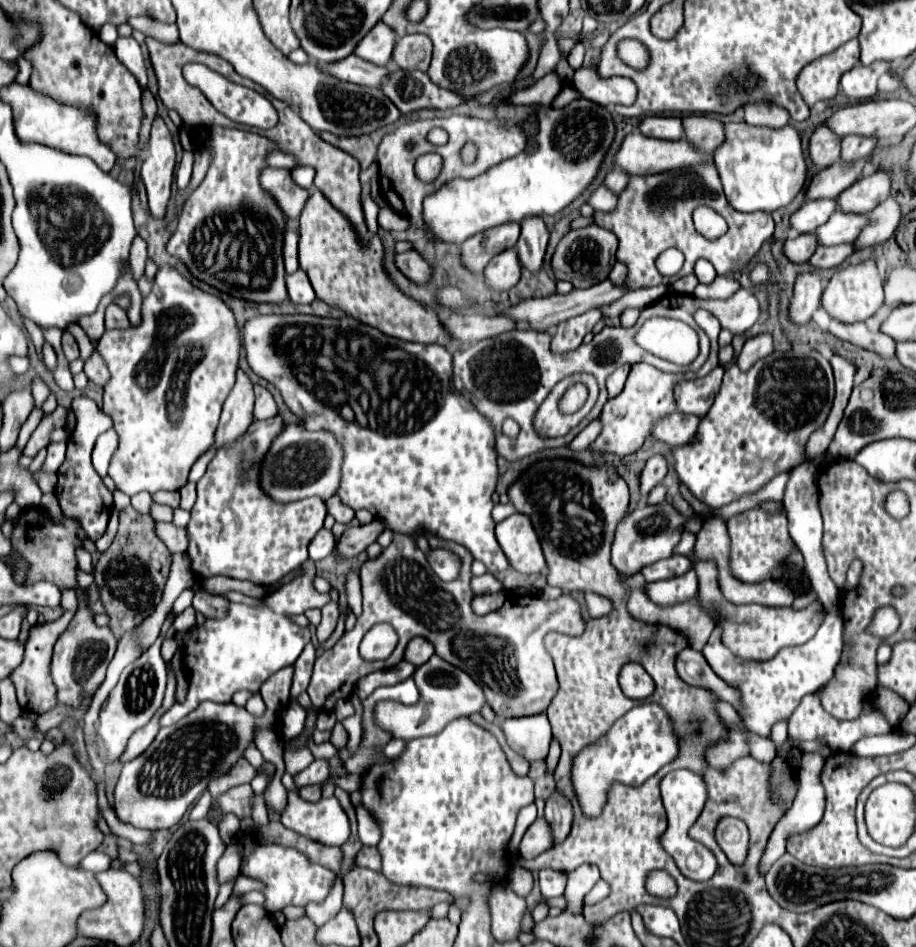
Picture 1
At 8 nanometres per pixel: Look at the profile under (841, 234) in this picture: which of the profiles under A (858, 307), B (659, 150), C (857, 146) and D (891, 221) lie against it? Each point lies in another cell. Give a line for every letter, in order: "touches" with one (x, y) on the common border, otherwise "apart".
A: apart
B: apart
C: apart
D: touches (861, 229)

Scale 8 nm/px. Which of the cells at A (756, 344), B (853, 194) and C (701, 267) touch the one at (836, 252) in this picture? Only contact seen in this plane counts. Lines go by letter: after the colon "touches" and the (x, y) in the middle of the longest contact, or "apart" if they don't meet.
A: apart
B: apart
C: apart

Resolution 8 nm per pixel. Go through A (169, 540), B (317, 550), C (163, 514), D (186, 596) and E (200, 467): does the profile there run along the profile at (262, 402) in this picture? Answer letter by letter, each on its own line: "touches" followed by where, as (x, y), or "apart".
A: apart
B: apart
C: apart
D: apart
E: apart

